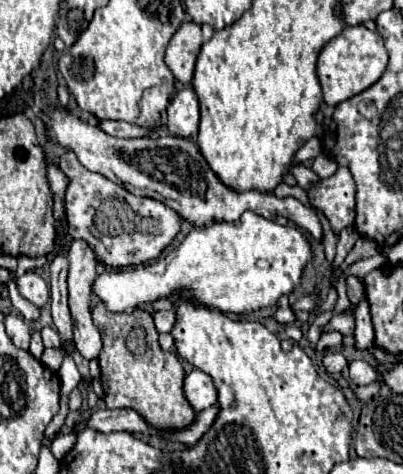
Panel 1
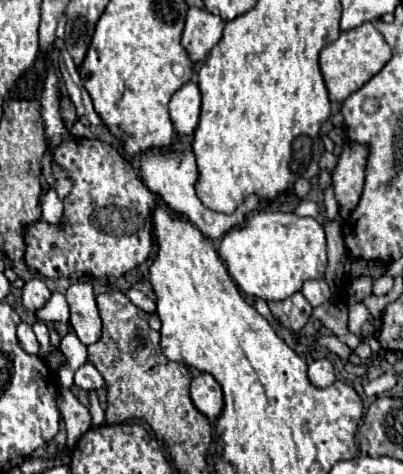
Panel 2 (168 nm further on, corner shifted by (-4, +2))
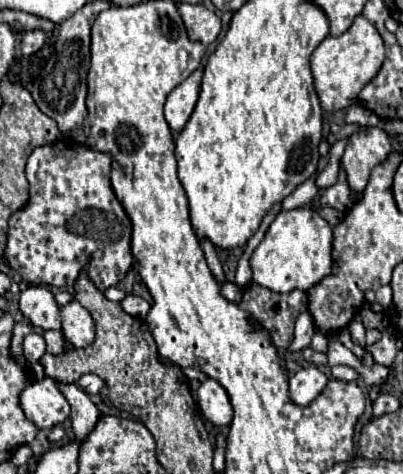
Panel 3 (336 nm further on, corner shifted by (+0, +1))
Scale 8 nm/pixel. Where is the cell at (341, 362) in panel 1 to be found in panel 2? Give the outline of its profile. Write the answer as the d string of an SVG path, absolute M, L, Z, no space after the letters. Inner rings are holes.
M319 359L319 361L313 361L309 365L309 381L323 389L323 387L329 387L335 383L335 375L333 375L333 365L327 361L327 359Z

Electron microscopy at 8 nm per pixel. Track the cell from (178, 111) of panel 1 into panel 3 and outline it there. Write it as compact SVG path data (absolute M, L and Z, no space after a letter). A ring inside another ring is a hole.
M195 70L185 82L181 82L165 102L165 120L173 132L179 134L187 124L197 98L199 98L199 84L201 84L201 70Z

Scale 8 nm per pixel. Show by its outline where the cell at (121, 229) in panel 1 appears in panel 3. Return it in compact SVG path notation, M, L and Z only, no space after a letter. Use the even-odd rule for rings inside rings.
M61 138L61 140L53 142L53 144L47 144L47 146L41 146L41 148L35 148L35 150L33 150L33 154L31 154L29 160L27 160L27 166L29 166L29 168L27 168L27 176L29 176L29 178L27 178L27 180L29 180L29 202L9 218L9 242L7 242L7 250L5 250L5 258L7 258L7 262L11 264L11 268L17 268L19 274L21 274L29 284L33 284L33 286L39 286L39 284L49 284L49 286L73 286L73 284L77 282L79 274L81 274L83 270L87 270L87 274L89 274L91 282L97 286L97 290L105 292L107 288L115 286L115 284L127 274L127 270L129 270L131 264L133 264L133 254L131 254L131 230L133 230L133 226L131 226L131 218L127 216L125 208L121 206L119 198L117 198L115 192L113 192L111 178L107 176L107 174L111 172L111 162L113 162L113 156L111 156L111 154L95 152L95 150L91 150L89 146L77 144L77 142L71 140L71 138Z

